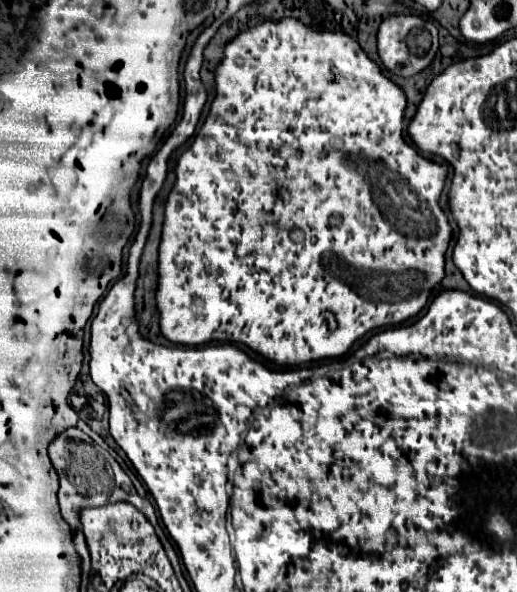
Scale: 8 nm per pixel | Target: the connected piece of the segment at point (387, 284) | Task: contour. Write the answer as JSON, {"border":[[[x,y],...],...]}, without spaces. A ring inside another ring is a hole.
{"border":[[[297,19],[263,21],[231,39],[223,49],[223,59],[215,67],[215,87],[217,95],[203,127],[177,161],[177,179],[165,203],[157,267],[159,279],[155,291],[161,333],[175,345],[203,345],[211,341],[245,345],[273,365],[293,367],[341,357],[365,333],[393,327],[419,315],[433,289],[445,279],[445,253],[453,229],[447,213],[439,205],[439,197],[447,183],[449,165],[423,157],[407,139],[403,139],[403,119],[407,109],[403,87],[387,79],[381,67],[361,49],[359,41],[343,29],[317,29],[313,25],[301,25]],[[275,191],[281,193],[281,203],[276,201],[276,205]]]}

